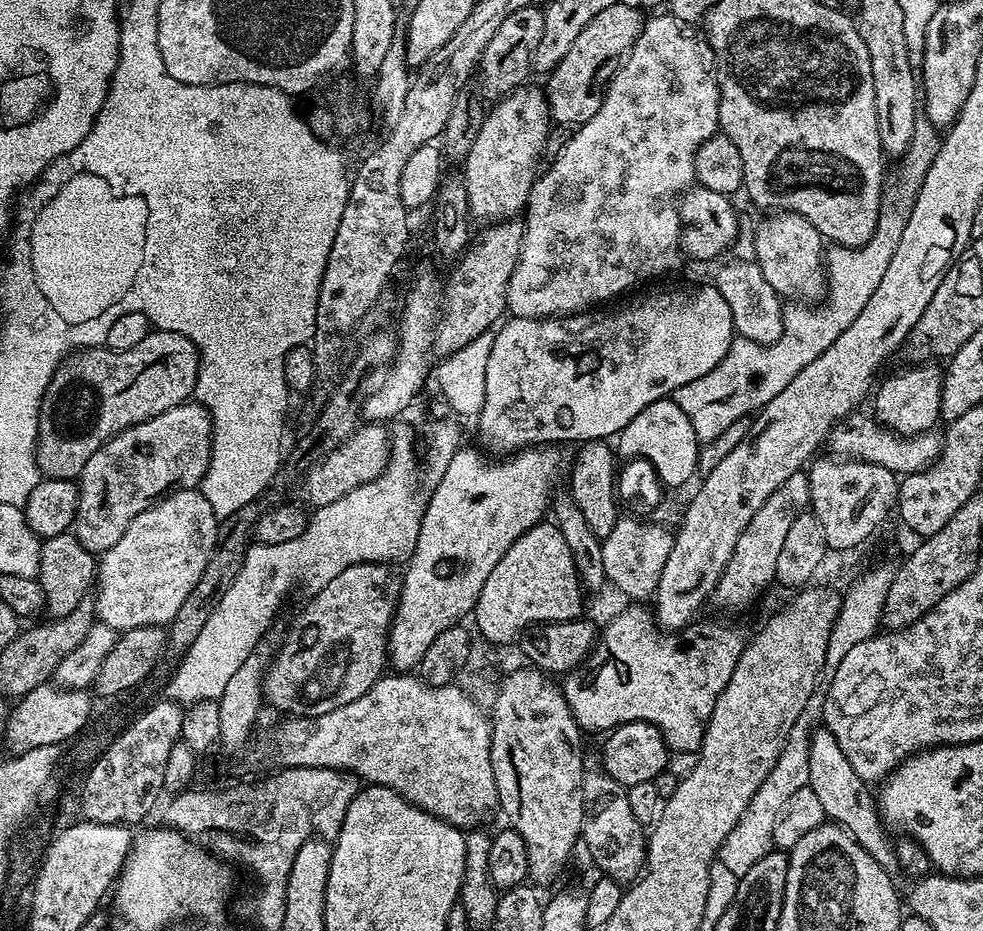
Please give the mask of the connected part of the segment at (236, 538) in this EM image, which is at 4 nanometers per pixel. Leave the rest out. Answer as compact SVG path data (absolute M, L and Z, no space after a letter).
M255 502L242 506L240 510L234 511L234 514L219 521L217 541L214 542L213 552L206 562L206 568L198 579L198 584L187 595L185 602L178 609L177 616L170 623L170 648L173 653L187 652L194 638L198 638L202 626L206 626L206 618L214 614L214 606L222 602L222 594L226 594L230 582L238 578L238 570L242 570L244 565L246 550L253 539L253 528L258 522L261 511L261 505Z

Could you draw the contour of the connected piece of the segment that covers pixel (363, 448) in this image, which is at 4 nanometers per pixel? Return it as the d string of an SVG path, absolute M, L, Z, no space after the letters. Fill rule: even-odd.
M366 422L359 425L354 435L313 464L305 473L307 500L305 503L312 504L311 507L315 509L321 508L331 502L336 502L338 498L345 497L358 486L373 481L378 474L384 472L390 452L391 437L385 425L378 422Z

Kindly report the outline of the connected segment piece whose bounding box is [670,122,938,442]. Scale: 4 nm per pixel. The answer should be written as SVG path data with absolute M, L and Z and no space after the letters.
M917 123L912 144L899 157L896 168L896 181L889 183L880 197L880 213L874 234L870 242L860 248L841 248L832 246L826 252L826 301L828 308L805 311L802 306L792 306L784 313L784 334L773 344L750 342L750 338L736 336L730 350L726 350L726 358L710 370L710 374L702 374L702 378L694 378L694 382L686 382L670 399L690 418L690 426L694 426L696 439L701 442L716 440L731 424L739 422L743 416L751 417L765 408L770 401L778 398L790 382L794 382L798 370L806 370L818 354L822 354L862 314L862 306L870 302L870 294L882 282L882 274L886 274L886 266L890 266L890 258L894 258L894 250L898 250L898 242L902 242L902 230L910 214L914 210L914 202L918 198L918 190L926 178L926 170L936 157L938 136L931 124Z

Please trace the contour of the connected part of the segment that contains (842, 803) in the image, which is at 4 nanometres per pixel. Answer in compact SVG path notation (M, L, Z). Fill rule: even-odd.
M823 726L817 727L812 733L807 787L812 788L815 796L822 801L822 810L831 823L846 829L858 842L858 846L862 846L862 850L874 858L874 862L889 870L896 868L894 844L891 839L888 841L889 833L880 818L878 800L873 789L871 792L866 781L854 774L854 766L850 766L846 754L842 754L838 738L834 738L834 734L830 734L830 730Z

